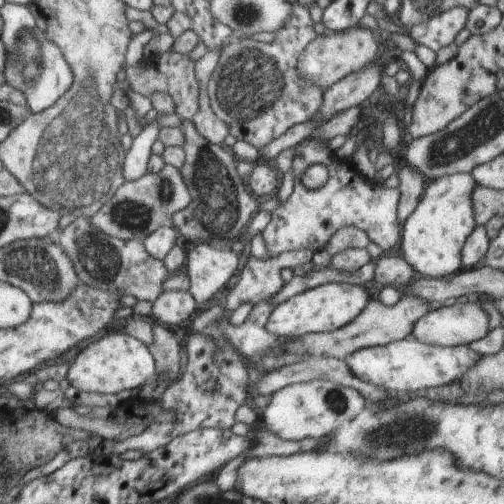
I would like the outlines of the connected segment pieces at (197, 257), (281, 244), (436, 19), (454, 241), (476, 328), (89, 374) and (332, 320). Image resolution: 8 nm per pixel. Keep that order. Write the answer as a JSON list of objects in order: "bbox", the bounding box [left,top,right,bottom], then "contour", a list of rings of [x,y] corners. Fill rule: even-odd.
[{"bbox":[183,243,238,305],"contour":[[[207,243],[186,252],[183,270],[190,281],[189,293],[199,305],[214,298],[214,294],[236,276],[238,262],[238,253],[234,250],[218,250]]]},{"bbox":[262,139,400,258],"contour":[[[306,139],[294,147],[294,158],[291,165],[294,175],[294,189],[284,204],[276,207],[271,213],[270,222],[264,228],[262,236],[271,254],[269,258],[291,250],[310,249],[317,252],[325,248],[334,233],[344,227],[356,227],[368,235],[368,241],[375,242],[383,251],[390,250],[400,240],[398,226],[399,211],[398,187],[384,188],[376,180],[360,176],[354,168],[344,161],[332,162],[332,152],[328,147],[329,140]],[[312,164],[324,164],[329,170],[327,183],[318,190],[308,190],[300,180],[303,170]]]},{"bbox":[410,6,471,53],"contour":[[[457,6],[442,14],[431,16],[415,24],[410,30],[410,36],[418,44],[423,44],[437,53],[440,48],[454,42],[458,32],[465,28],[470,11],[471,8]]]},{"bbox":[402,173,478,279],"contour":[[[452,173],[429,181],[420,204],[405,222],[402,233],[402,254],[410,266],[431,279],[444,279],[459,272],[460,250],[474,232],[473,192],[478,186],[471,173]]]},{"bbox":[411,299,489,347],"contour":[[[462,299],[454,305],[430,310],[428,314],[417,320],[411,336],[420,342],[437,347],[470,346],[489,333],[488,322],[489,315],[482,309],[480,301],[472,302]]]},{"bbox":[68,332,156,394],"contour":[[[112,332],[92,342],[69,365],[68,382],[86,392],[116,394],[123,390],[135,392],[156,376],[155,359],[146,344],[126,332]]]},{"bbox":[268,283,368,337],"contour":[[[328,283],[305,290],[273,310],[268,329],[279,337],[301,337],[310,333],[323,333],[340,329],[360,316],[368,305],[368,292],[361,285],[350,283]]]}]

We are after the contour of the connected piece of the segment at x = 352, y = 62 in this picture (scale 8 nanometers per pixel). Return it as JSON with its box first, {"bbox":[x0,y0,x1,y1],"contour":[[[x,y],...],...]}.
{"bbox":[297,20,378,89],"contour":[[[365,20],[343,31],[322,31],[318,38],[315,38],[305,52],[300,55],[300,60],[297,62],[299,74],[303,79],[314,83],[316,86],[329,89],[350,73],[360,72],[366,66],[370,66],[372,60],[376,58],[376,52],[378,52],[378,42],[372,34],[372,28],[373,23]]]}

